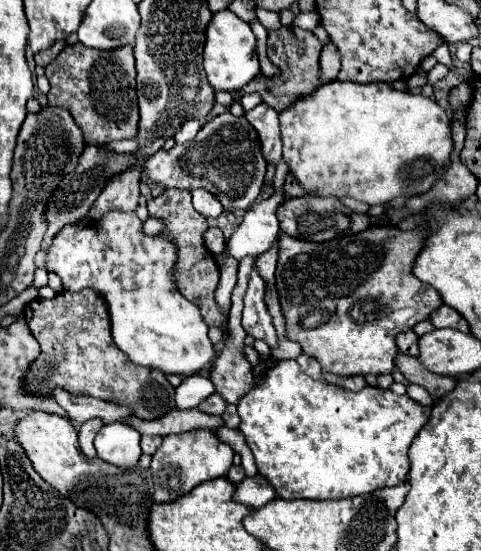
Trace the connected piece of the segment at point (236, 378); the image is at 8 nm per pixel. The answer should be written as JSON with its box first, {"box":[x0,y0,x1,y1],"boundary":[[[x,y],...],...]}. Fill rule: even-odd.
{"box":[210,256,254,404],"boundary":[[[246,256],[246,258],[240,260],[238,282],[236,282],[236,288],[232,292],[232,310],[230,310],[230,330],[232,330],[232,334],[230,334],[230,342],[226,342],[224,350],[220,352],[216,364],[210,370],[210,380],[216,386],[216,394],[220,394],[226,402],[232,402],[232,404],[236,404],[252,388],[252,384],[254,384],[252,364],[246,360],[244,350],[242,350],[244,348],[244,336],[246,336],[246,332],[242,328],[242,298],[244,298],[244,292],[246,292],[246,282],[248,282],[248,274],[250,274],[252,266],[254,266],[254,258]]]}

